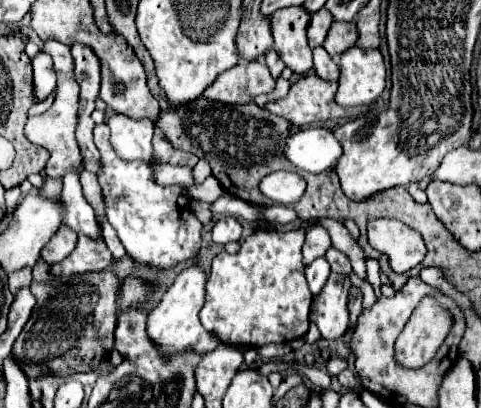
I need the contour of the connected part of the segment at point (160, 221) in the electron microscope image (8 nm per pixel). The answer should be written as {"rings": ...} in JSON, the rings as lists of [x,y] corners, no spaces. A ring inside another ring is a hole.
{"rings":[[[98,124],[94,128],[94,144],[100,152],[100,170],[96,172],[102,190],[102,200],[106,206],[106,218],[118,232],[128,256],[138,262],[146,262],[154,268],[170,268],[200,250],[200,228],[198,218],[188,210],[188,190],[184,186],[160,186],[154,180],[152,166],[172,164],[172,166],[196,166],[198,158],[194,154],[176,150],[158,132],[154,134],[152,162],[128,162],[116,156],[110,144],[108,124]]]}

